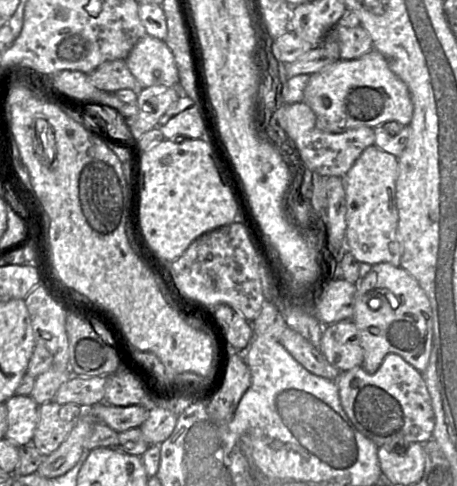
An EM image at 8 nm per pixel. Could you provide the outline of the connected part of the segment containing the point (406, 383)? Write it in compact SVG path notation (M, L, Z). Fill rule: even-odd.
M387 354L377 371L368 374L362 366L342 371L334 380L341 401L342 408L354 427L364 436L372 440L377 447L386 449L406 448L410 443L424 444L432 438L434 429L434 412L430 395L422 373L407 363L397 354Z

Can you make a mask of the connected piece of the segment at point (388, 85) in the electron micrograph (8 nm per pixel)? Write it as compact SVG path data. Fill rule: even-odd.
M374 48L357 59L338 60L312 74L304 90L303 102L315 113L317 127L333 133L361 126L376 128L389 122L409 126L414 111L407 85L392 72L384 56Z

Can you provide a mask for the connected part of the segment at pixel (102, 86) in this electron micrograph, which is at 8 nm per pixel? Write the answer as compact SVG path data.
M116 59L102 63L88 74L91 83L101 91L116 93L130 89L137 95L144 89L130 72L126 60Z

